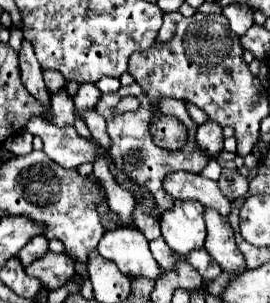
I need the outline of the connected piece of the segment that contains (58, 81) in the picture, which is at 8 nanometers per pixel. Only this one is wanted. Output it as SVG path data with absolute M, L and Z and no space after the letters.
M45 70L43 72L43 78L45 78L45 86L51 94L57 94L63 86L65 86L65 78L59 74L59 72L53 72L53 70Z

